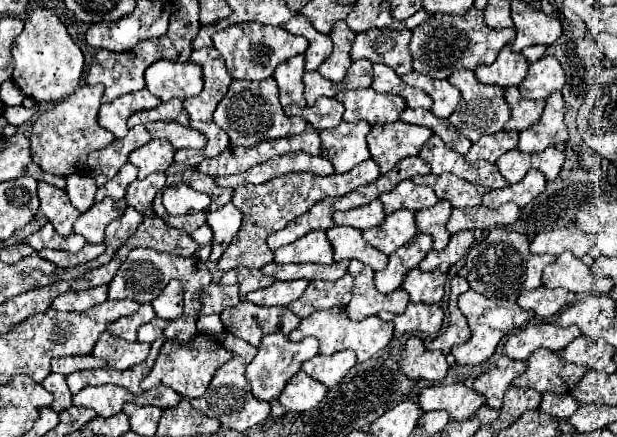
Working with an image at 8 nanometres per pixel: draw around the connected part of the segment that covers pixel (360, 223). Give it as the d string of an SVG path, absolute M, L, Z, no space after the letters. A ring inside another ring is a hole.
M377 199L369 205L363 205L359 209L349 209L349 211L337 211L333 213L333 221L337 225L347 225L347 227L355 227L355 229L371 229L371 227L379 227L385 221L385 211L383 211L383 203Z

